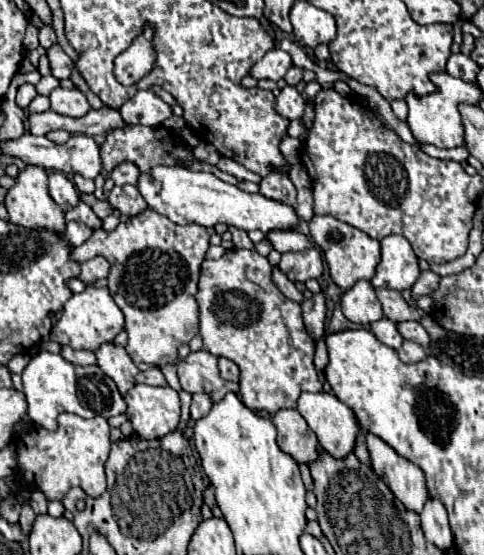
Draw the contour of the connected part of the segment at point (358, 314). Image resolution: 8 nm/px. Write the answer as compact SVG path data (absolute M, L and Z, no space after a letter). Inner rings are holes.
M360 280L354 284L354 288L344 292L340 298L340 306L344 316L354 324L368 326L384 318L382 306L378 304L376 290L368 280Z

